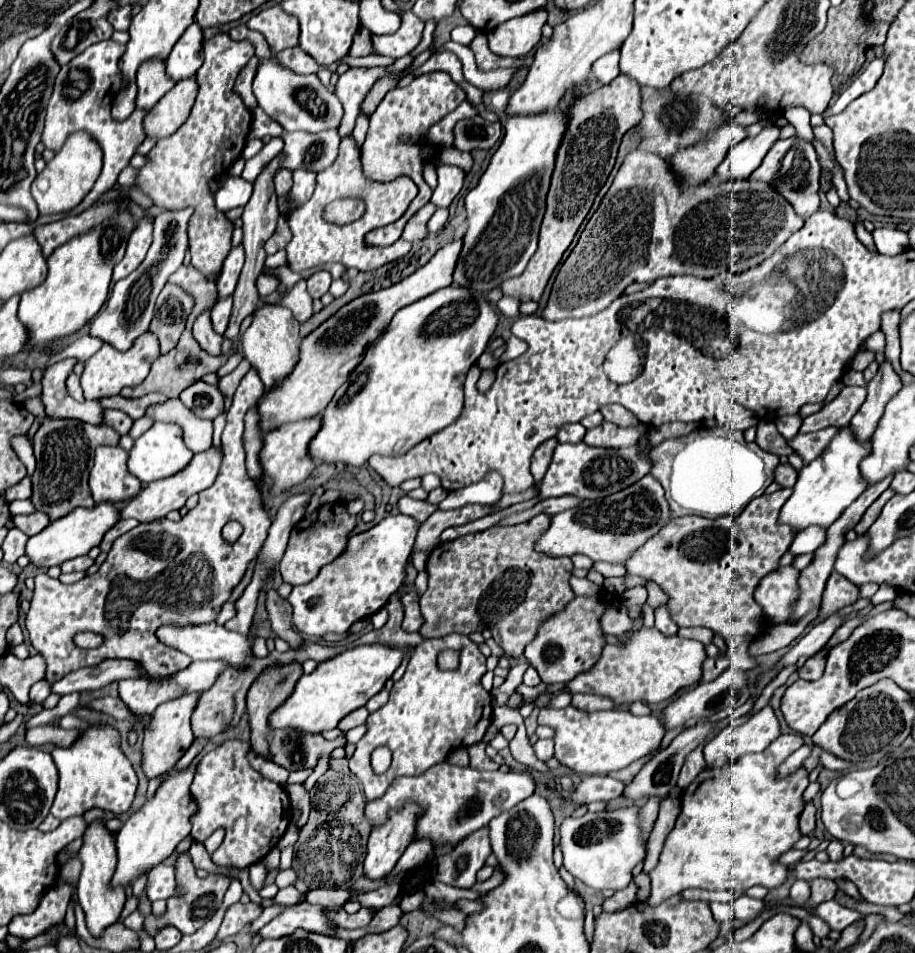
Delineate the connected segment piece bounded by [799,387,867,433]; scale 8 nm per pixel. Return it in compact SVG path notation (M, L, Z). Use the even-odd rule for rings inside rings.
M843 387L841 393L831 403L823 405L823 409L819 413L809 415L809 417L803 419L803 425L801 425L799 433L819 431L819 429L825 429L829 425L847 427L851 417L863 405L865 397L867 397L865 387Z

